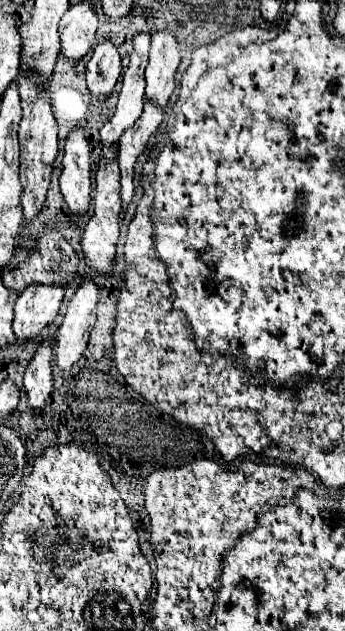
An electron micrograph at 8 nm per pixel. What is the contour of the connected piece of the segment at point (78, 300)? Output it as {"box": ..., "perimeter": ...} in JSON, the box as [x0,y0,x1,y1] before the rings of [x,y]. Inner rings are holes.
{"box":[57,279,97,371],"perimeter":[[[85,279],[73,299],[67,305],[63,325],[57,333],[57,365],[59,369],[69,371],[83,355],[89,333],[95,325],[95,305],[97,305],[97,285]]]}

